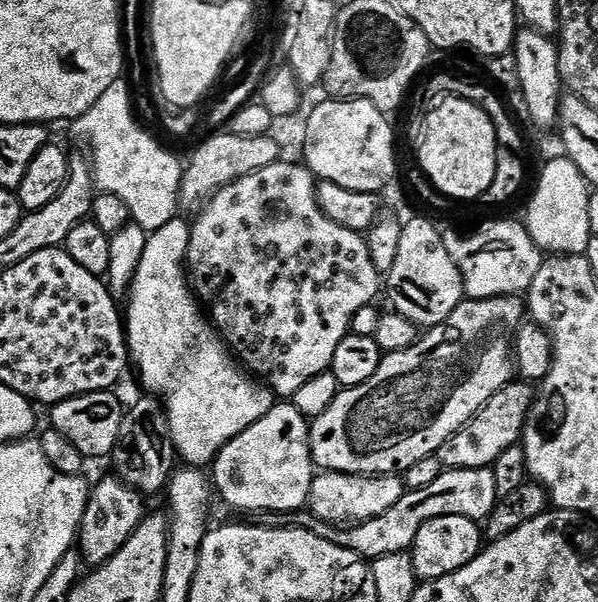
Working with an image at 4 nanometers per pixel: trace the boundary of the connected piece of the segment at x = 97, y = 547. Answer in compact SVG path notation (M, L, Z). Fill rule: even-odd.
M115 476L104 478L97 486L91 487L78 535L78 552L89 567L103 566L124 547L126 540L130 540L132 533L140 527L140 523L146 517L144 502L145 495L135 486L127 486Z

